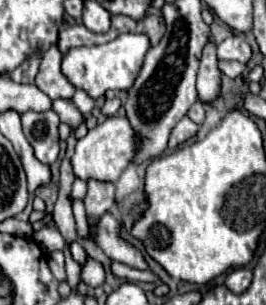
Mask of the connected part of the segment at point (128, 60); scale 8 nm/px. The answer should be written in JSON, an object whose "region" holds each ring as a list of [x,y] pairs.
{"region":[[[121,34],[101,46],[69,50],[69,54],[63,56],[61,68],[75,88],[83,88],[91,98],[101,98],[107,90],[129,90],[133,86],[149,48],[151,44],[147,34]]]}

